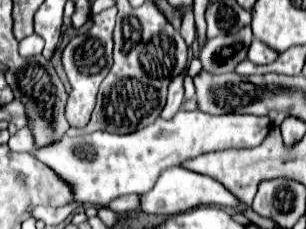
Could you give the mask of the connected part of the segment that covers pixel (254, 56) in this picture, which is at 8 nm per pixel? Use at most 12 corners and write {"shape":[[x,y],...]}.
{"shape":[[254,39],[248,59],[256,65],[266,65],[278,59],[262,41]]}

